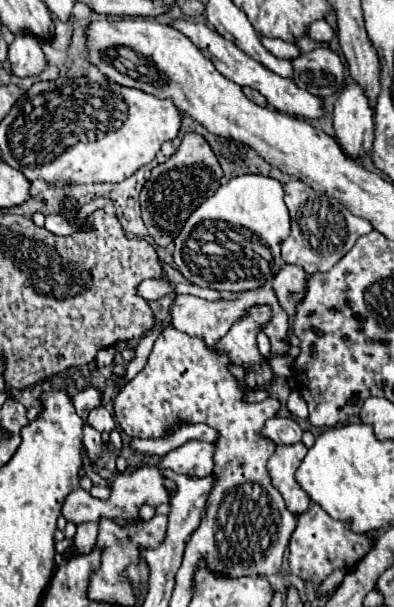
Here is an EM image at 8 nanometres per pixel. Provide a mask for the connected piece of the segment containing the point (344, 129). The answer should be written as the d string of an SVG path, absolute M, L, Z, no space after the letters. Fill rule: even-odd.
M356 82L348 84L336 100L334 130L346 156L360 158L372 152L374 112L364 96L364 90Z

